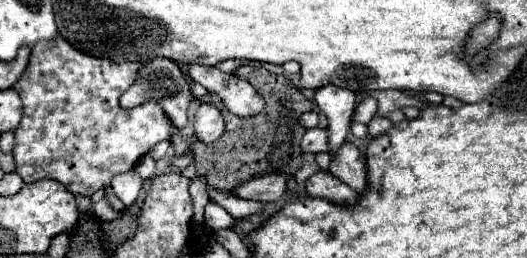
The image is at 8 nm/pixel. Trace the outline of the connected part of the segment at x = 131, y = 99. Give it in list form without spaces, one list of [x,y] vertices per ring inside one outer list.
[[[154,58],[150,62],[144,64],[140,76],[138,76],[138,84],[132,84],[122,96],[120,96],[120,106],[122,108],[134,108],[138,104],[142,104],[142,100],[150,96],[154,100],[160,100],[160,106],[162,110],[166,112],[166,116],[172,120],[172,124],[176,128],[184,128],[188,124],[188,116],[186,116],[186,110],[188,110],[188,104],[192,100],[192,94],[190,94],[190,88],[188,88],[188,80],[186,76],[182,74],[182,70],[178,68],[176,62],[168,60],[168,58]]]

